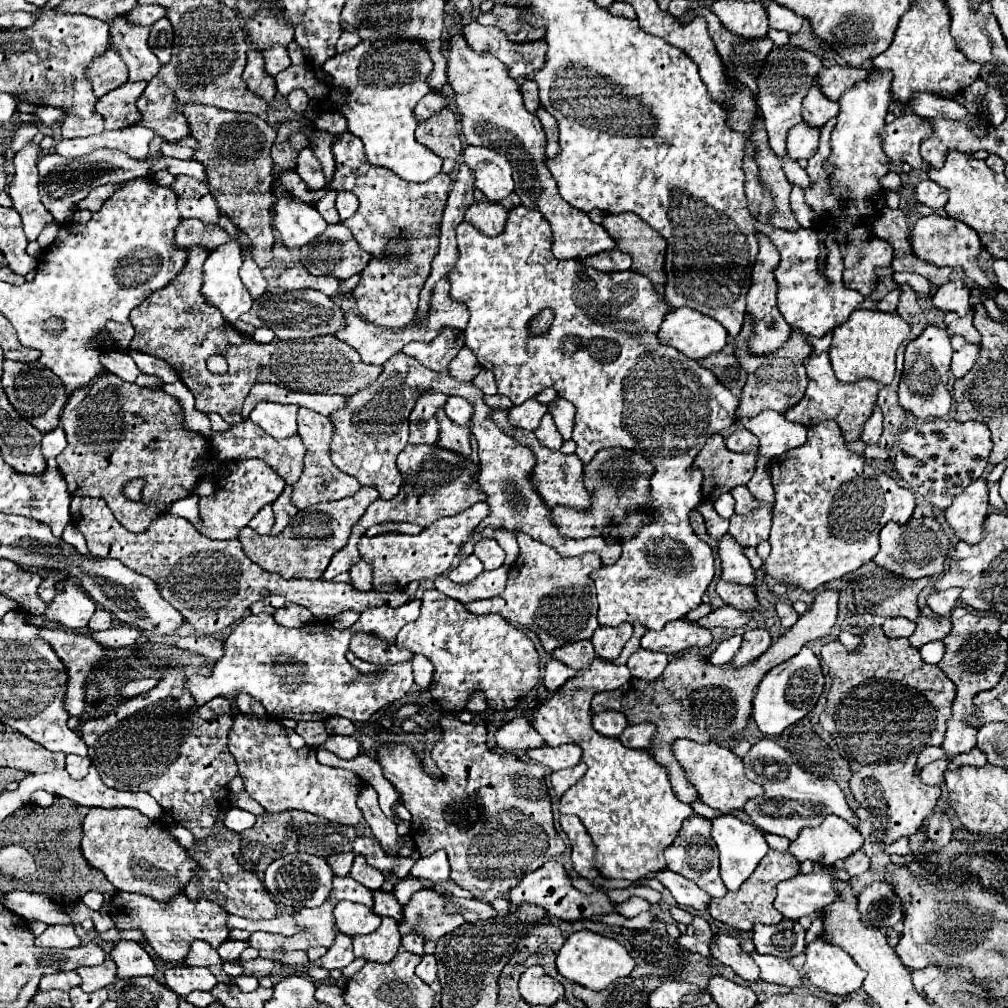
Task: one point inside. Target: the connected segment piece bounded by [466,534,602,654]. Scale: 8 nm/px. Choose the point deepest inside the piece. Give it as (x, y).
(553, 596)

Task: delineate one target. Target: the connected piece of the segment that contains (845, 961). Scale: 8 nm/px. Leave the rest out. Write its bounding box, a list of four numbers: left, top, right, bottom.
[804,938,866,996]

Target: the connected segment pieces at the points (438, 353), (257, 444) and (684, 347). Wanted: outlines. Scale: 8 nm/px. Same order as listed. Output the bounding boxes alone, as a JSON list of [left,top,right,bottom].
[[402,326,464,372],[212,420,304,486],[656,308,728,360]]

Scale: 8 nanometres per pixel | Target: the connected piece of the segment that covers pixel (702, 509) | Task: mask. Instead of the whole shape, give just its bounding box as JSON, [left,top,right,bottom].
[696,502,728,540]

